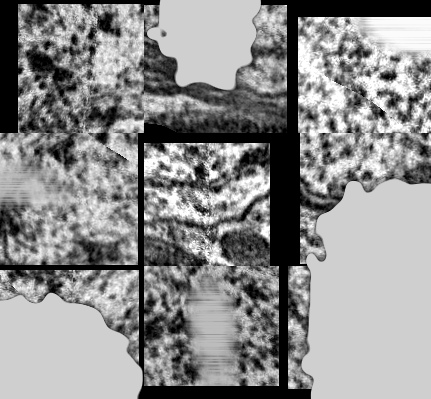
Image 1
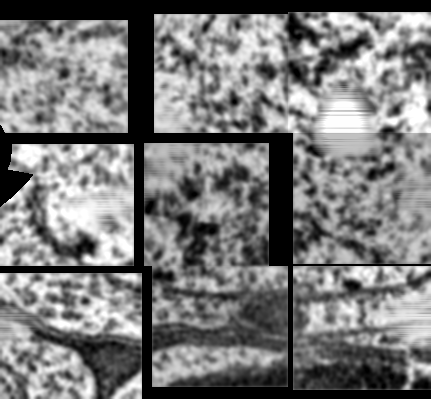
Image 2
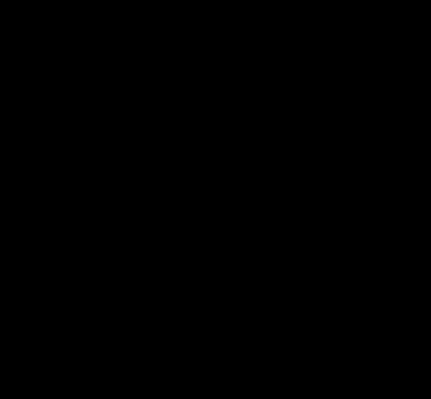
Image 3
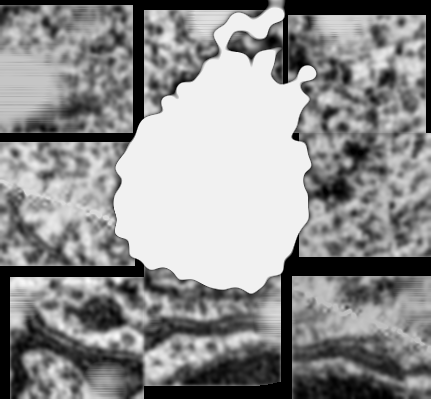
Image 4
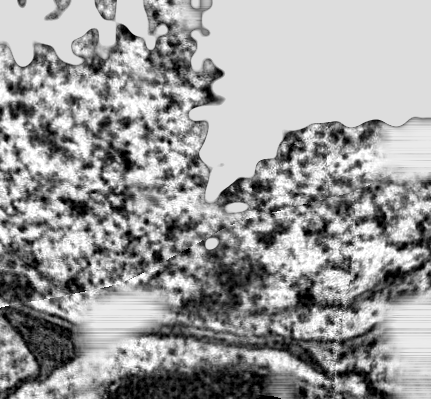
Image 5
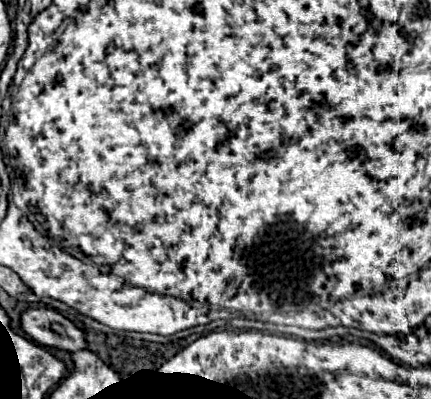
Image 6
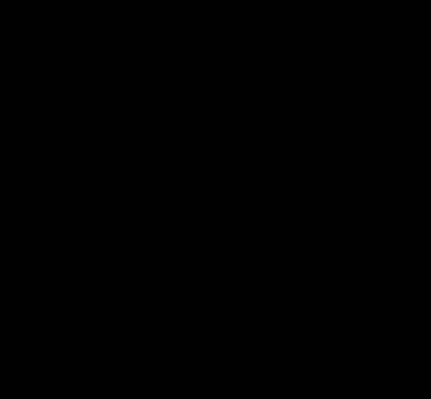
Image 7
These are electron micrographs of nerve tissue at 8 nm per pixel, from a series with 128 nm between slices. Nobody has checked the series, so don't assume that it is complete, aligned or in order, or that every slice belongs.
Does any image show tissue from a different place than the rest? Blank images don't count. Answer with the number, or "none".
none

